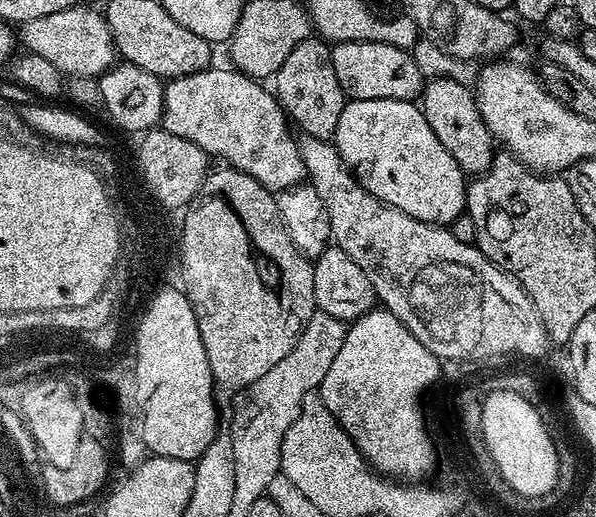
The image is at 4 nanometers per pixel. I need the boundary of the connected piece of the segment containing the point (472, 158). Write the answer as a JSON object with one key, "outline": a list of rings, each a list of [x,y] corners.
{"outline":[[[428,78],[423,88],[421,106],[425,121],[429,121],[429,129],[433,129],[437,141],[445,145],[449,157],[457,161],[464,176],[478,177],[487,172],[496,157],[497,147],[477,109],[474,90],[468,84],[455,80]]]}

